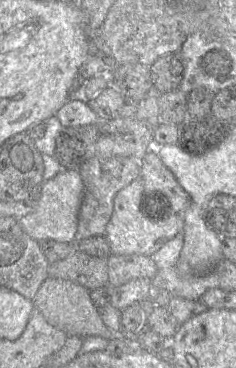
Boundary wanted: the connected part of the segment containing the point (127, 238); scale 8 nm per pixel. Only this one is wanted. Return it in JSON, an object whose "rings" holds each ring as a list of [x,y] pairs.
{"rings":[[[140,177],[116,194],[113,213],[104,234],[108,240],[111,254],[152,256],[166,242],[178,233],[183,232],[184,220],[182,213],[175,213],[169,209],[154,208],[154,214],[150,216],[146,209],[146,202],[149,199],[152,199],[152,197],[148,197],[143,180]]]}

